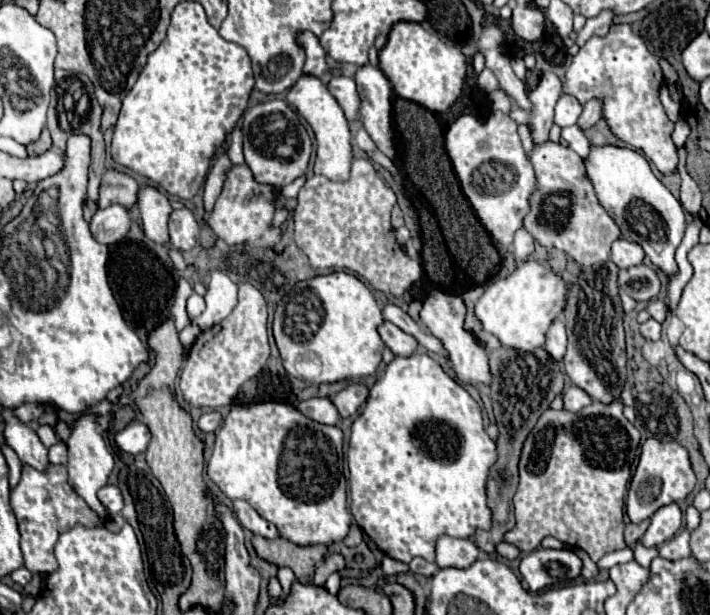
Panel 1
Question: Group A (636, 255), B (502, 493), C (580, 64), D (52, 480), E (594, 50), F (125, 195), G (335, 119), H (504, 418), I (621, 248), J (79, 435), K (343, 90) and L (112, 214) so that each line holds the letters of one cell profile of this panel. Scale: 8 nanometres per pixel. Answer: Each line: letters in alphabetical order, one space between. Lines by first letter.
A I
B H
C E
D
F
G
J
K
L

